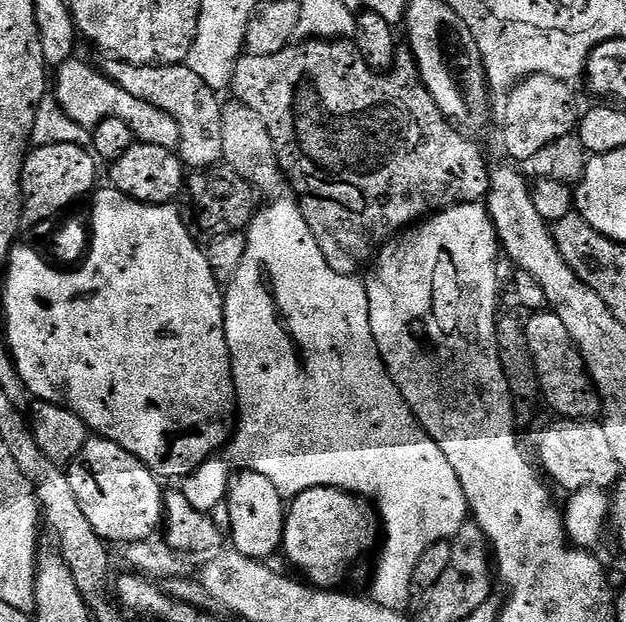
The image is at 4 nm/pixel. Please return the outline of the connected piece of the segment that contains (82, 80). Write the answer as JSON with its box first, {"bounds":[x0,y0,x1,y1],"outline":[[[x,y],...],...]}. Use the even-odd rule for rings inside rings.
{"bounds":[55,57,181,151],"outline":[[[72,57],[61,67],[56,68],[57,92],[55,98],[58,105],[81,127],[90,129],[97,127],[99,121],[118,119],[123,125],[131,128],[134,140],[147,145],[159,145],[159,149],[177,151],[181,146],[179,137],[179,125],[163,109],[155,109],[155,105],[147,105],[147,101],[139,101],[139,97],[131,97],[127,89],[119,89],[115,81],[111,81],[105,75],[104,70],[92,67],[84,63],[79,57]]]}

